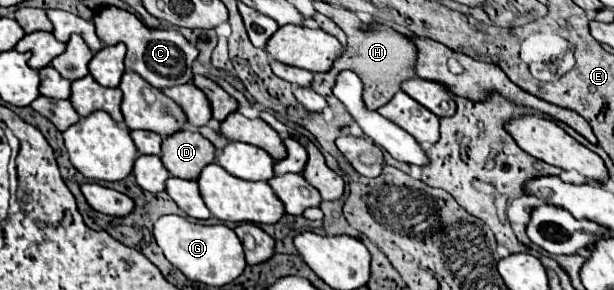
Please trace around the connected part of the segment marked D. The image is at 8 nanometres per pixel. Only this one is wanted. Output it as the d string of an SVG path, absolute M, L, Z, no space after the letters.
M174 132L162 138L160 160L164 168L178 178L196 180L198 172L214 160L214 146L200 132Z

